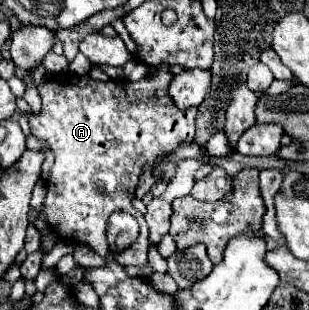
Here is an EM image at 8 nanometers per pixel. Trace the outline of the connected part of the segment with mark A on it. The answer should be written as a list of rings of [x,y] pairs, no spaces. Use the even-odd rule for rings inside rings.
[[[159,64],[149,76],[137,82],[99,82],[67,72],[55,74],[39,86],[43,108],[29,116],[29,126],[31,134],[47,142],[55,156],[55,164],[47,176],[47,196],[41,214],[59,238],[83,244],[101,258],[115,260],[124,267],[147,266],[147,222],[131,204],[139,178],[149,162],[167,156],[181,144],[191,144],[195,136],[197,106],[187,110],[175,108],[169,96],[171,78],[171,68]],[[115,210],[131,212],[141,226],[139,238],[121,252],[113,252],[107,242],[107,218]]]

